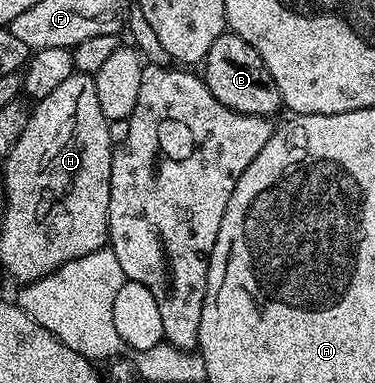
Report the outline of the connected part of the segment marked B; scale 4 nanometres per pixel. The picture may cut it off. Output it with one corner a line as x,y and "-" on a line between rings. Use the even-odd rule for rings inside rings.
229,31
222,33
220,39
212,43
212,51
208,51
204,68
208,91
212,91
212,95
216,95
220,103
224,103
224,107
237,113
269,118
275,116
277,109
283,108
282,96
268,67
264,67
264,59
260,59
254,48
240,39
240,35

